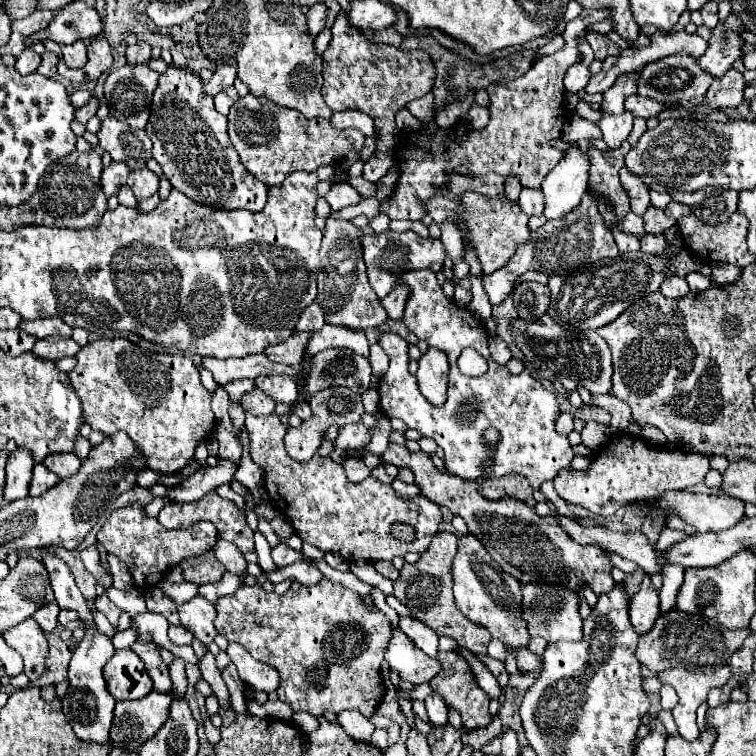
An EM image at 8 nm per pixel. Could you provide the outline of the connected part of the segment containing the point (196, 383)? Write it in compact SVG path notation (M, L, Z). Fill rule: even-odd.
M100 338L80 348L76 358L78 364L68 376L82 400L84 420L92 426L92 430L100 430L106 436L124 430L146 456L148 468L164 474L182 470L186 462L194 458L196 444L214 432L216 418L210 408L212 392L202 386L198 366L188 356L150 352L126 338Z

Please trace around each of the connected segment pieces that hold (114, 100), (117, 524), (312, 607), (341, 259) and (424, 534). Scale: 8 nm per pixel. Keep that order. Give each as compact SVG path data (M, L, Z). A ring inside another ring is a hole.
M126 64L110 72L104 82L110 114L132 128L144 128L150 116L150 100L158 76L158 72L144 64Z
M132 502L108 516L104 526L98 530L98 542L102 542L106 552L116 554L128 566L134 578L134 588L146 592L160 584L172 566L178 566L182 560L200 556L202 552L214 548L214 544L218 542L218 530L206 520L188 528L166 530L162 528L162 524L158 524L158 518L152 518L144 512L144 506L140 502Z
M322 578L316 586L302 586L298 592L288 590L286 594L266 592L262 586L244 586L244 588L240 588L238 592L234 592L232 596L224 596L224 598L220 598L220 600L216 602L216 612L218 612L218 616L216 616L216 620L214 620L214 626L216 626L218 634L222 634L228 642L238 642L238 644L242 644L256 660L266 662L266 664L274 666L274 668L280 672L278 698L280 698L282 702L286 702L294 712L310 712L310 714L322 716L322 714L326 714L326 712L338 714L338 712L342 712L342 710L358 710L358 712L362 712L366 718L372 718L372 714L376 712L378 704L380 704L382 698L384 698L384 682L382 682L382 678L380 678L380 664L382 664L382 660L384 660L384 652L386 652L386 648L388 648L390 636L392 636L392 634L390 634L392 628L390 628L390 620L388 620L380 610L368 610L368 608L362 604L360 598L362 598L360 594L344 588L344 586L338 584L338 582L326 580L326 578Z
M328 218L320 248L320 274L318 274L318 304L324 308L328 324L348 328L370 328L386 322L386 310L368 284L366 266L362 260L362 230L352 220Z
M246 414L246 428L250 432L250 456L264 470L264 488L280 512L290 518L296 534L304 542L324 552L336 552L348 562L392 560L408 552L422 554L430 546L432 536L438 532L438 524L442 522L438 504L426 500L424 496L402 498L390 484L382 484L374 476L352 484L344 478L342 464L336 464L330 458L316 456L308 462L290 458L282 442L286 426L274 414L258 418ZM394 522L412 524L416 540L404 544L392 538L390 524Z

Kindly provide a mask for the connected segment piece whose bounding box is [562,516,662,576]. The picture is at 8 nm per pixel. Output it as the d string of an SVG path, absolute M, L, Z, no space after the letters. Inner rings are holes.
M562 516L562 528L576 540L578 544L594 544L600 548L608 548L622 558L628 558L642 566L650 574L662 576L662 566L656 562L654 548L642 532L612 532L602 526L582 526L570 518Z

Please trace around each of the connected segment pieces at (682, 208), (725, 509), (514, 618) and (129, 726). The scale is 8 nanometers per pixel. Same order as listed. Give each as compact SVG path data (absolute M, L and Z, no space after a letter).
M670 202L668 206L666 206L666 216L672 216L674 220L680 220L682 216L688 216L692 210L690 210L690 206L686 206L686 204L678 204L678 202Z
M664 492L664 496L660 496L658 500L636 500L636 502L630 502L630 506L636 516L646 512L646 516L652 522L656 522L658 516L664 516L664 520L668 516L678 516L686 524L694 526L698 532L728 530L734 524L738 524L740 518L744 516L744 502L738 498L714 496L714 494L694 494L694 492Z
M472 534L460 536L458 540L458 552L452 560L452 582L454 582L454 600L456 608L476 624L482 624L488 628L492 638L498 638L504 642L506 648L526 646L530 640L530 634L526 630L526 622L522 620L522 594L520 584L516 578L506 574L502 568L498 568L498 562L490 558L486 548L476 540Z
M152 690L140 700L116 702L110 740L126 750L138 750L168 718L170 694Z

